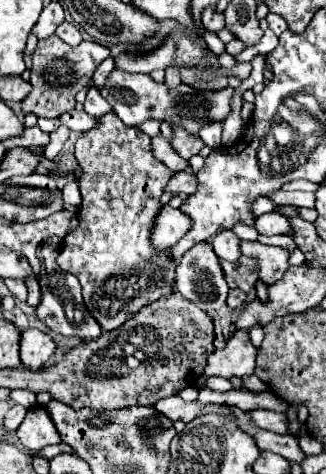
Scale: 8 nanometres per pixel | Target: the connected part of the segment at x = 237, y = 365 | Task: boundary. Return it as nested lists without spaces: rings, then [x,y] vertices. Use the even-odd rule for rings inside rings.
[[[234,332],[222,350],[208,356],[206,376],[248,376],[254,374],[258,348],[250,342],[250,332]]]

